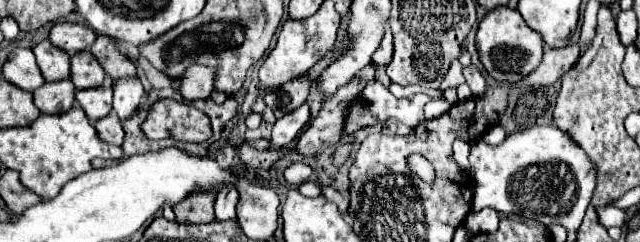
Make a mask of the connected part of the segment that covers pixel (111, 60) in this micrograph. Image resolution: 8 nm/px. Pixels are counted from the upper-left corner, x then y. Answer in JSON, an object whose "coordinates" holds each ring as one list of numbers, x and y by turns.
{"coordinates":[[98,35,94,45,90,47,94,57,100,61,104,71,108,73,108,79,114,81,116,77,134,77,136,67,124,53,118,51,118,47,104,35]]}

